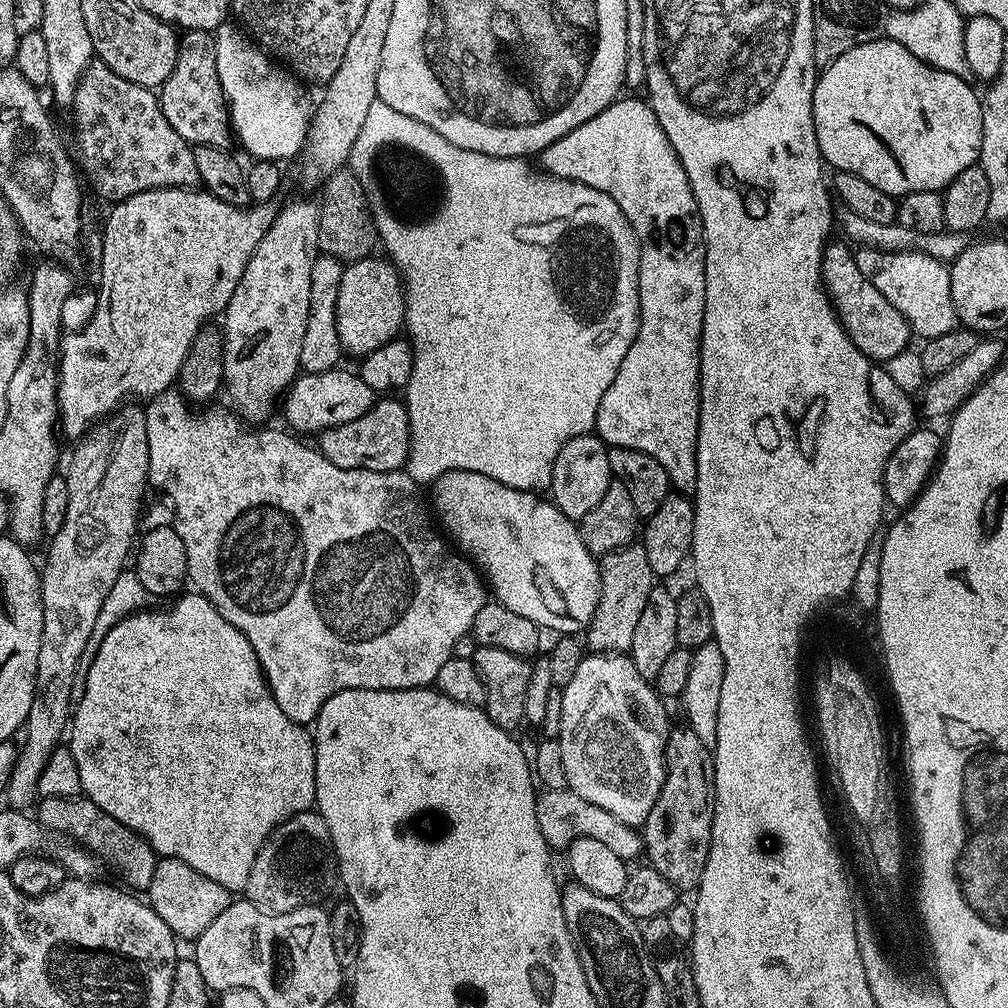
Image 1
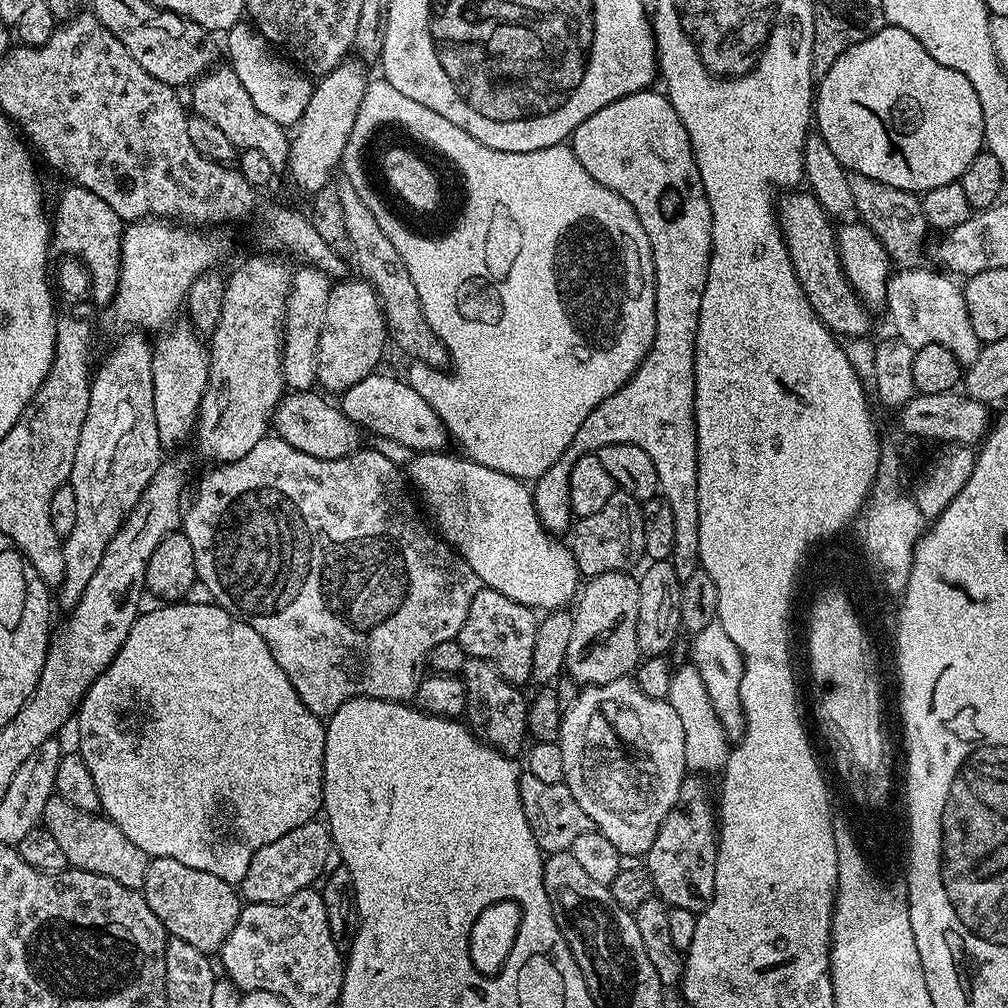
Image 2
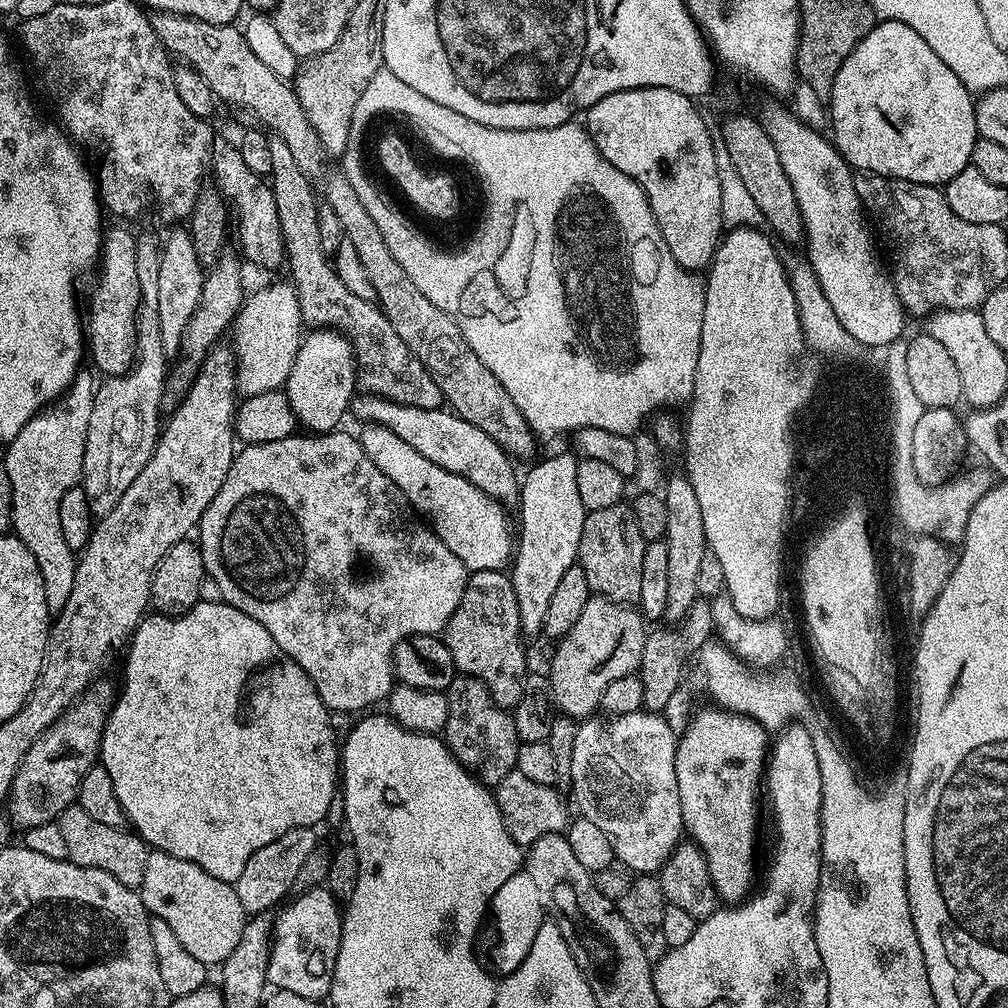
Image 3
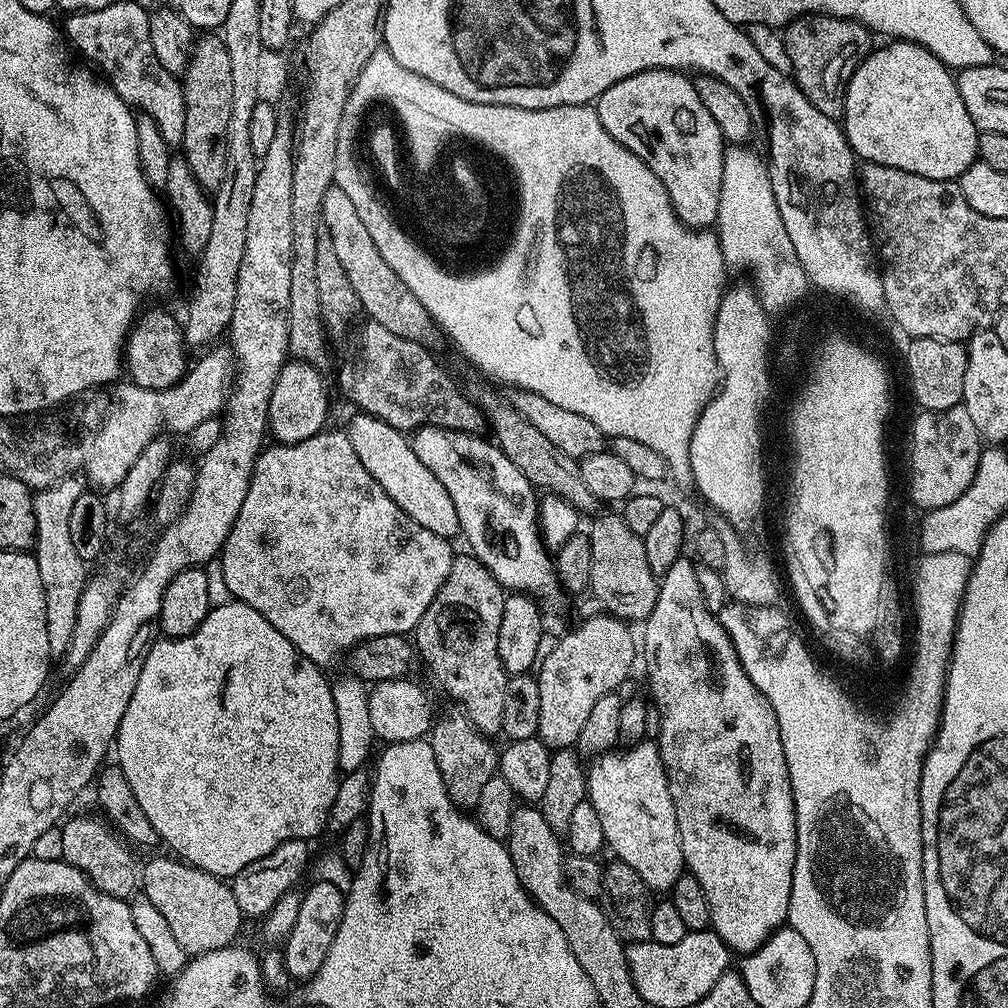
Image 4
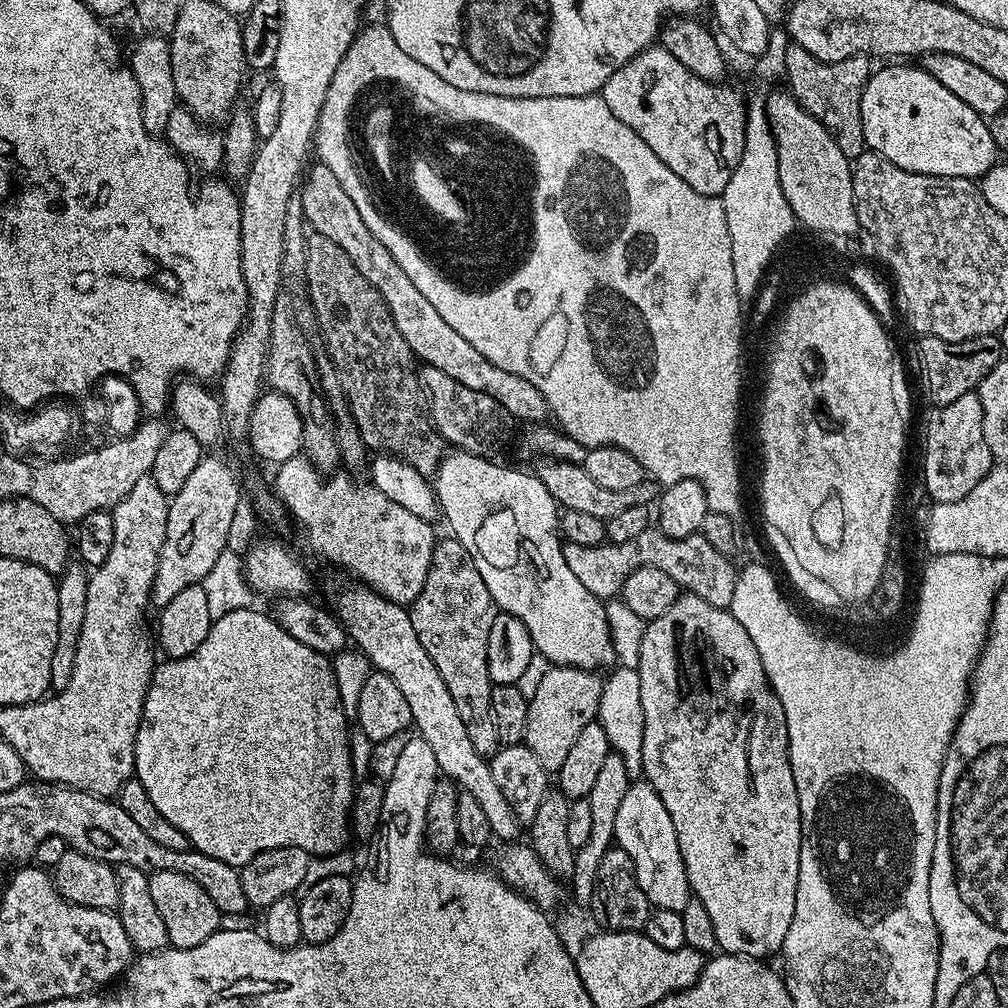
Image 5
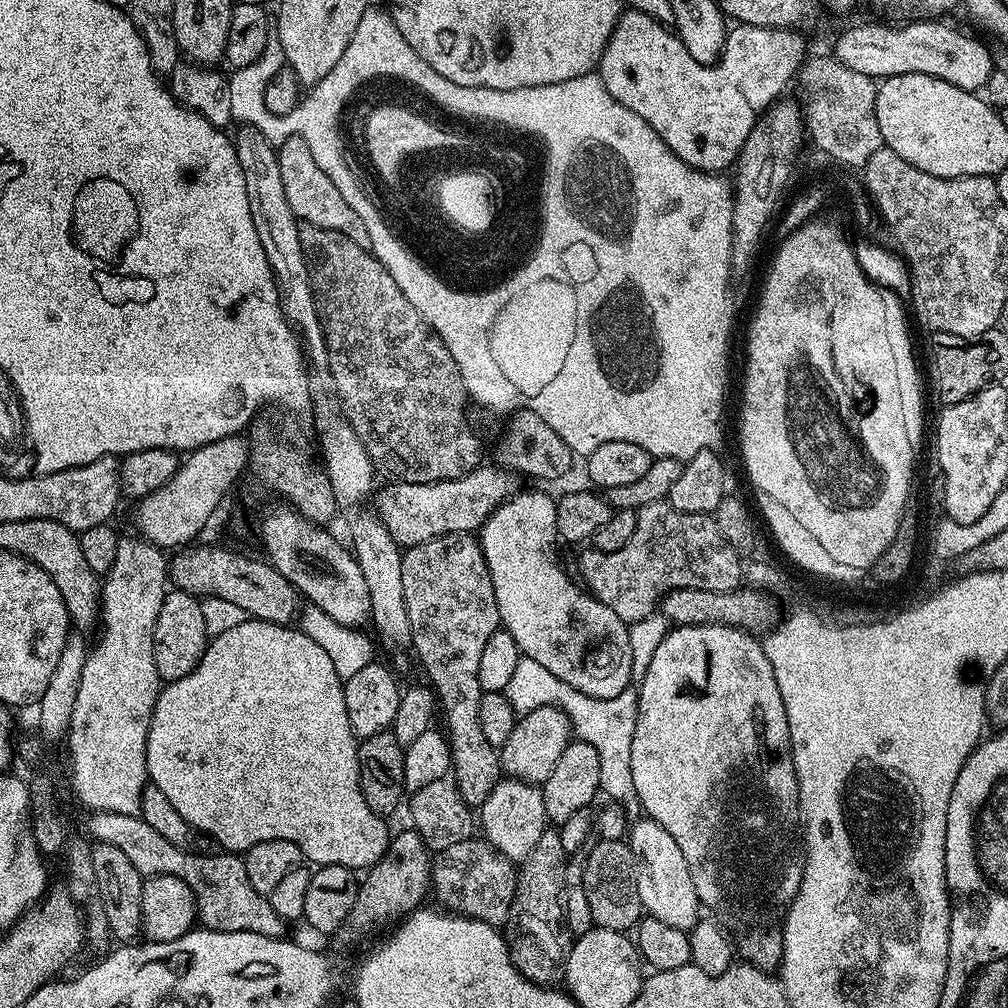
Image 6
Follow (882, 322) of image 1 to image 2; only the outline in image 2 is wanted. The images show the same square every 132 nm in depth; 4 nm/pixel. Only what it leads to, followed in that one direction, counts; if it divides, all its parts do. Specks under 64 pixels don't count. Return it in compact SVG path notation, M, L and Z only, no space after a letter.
M788 190L776 204L776 219L780 221L780 233L784 235L790 262L798 274L798 282L814 310L814 314L834 334L842 338L867 337L872 328L873 313L861 302L859 294L850 286L842 270L842 262L836 245L837 229L811 191Z

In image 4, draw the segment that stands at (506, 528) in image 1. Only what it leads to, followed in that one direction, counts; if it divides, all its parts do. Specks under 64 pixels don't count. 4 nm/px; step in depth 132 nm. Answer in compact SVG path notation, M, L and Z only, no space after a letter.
M367 414L357 415L357 420L352 420L346 425L346 431L350 438L350 446L354 446L354 454L366 466L370 478L398 502L398 506L418 526L426 526L434 534L445 538L452 538L460 532L458 514L454 510L454 502L450 502L450 494L446 494L446 486L418 462L418 454L414 454L409 437L381 420L374 420Z

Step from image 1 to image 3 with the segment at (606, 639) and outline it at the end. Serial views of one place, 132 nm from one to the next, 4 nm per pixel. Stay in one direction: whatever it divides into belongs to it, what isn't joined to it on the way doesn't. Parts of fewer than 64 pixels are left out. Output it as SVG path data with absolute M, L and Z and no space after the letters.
M589 595L586 610L582 610L578 622L570 626L564 636L559 637L556 653L552 656L552 669L546 672L552 691L552 703L563 715L570 719L583 722L599 709L602 694L606 686L617 678L626 678L639 669L642 662L642 646L646 635L646 621L635 607L627 604L615 604L604 596Z

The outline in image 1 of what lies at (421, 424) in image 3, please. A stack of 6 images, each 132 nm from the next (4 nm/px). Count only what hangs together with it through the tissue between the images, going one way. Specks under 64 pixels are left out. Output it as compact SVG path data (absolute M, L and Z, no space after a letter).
M340 371L300 374L292 381L283 397L282 408L284 404L284 416L289 424L287 427L293 433L319 434L325 428L337 428L339 424L354 422L354 418L372 409L374 393L370 390L370 386L366 386L366 382L362 382L362 378L355 371Z

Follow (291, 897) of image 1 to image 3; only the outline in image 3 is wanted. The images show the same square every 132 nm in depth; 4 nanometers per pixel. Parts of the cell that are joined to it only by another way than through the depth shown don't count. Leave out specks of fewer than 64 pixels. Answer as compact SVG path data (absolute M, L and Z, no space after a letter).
M315 827L286 830L286 834L274 838L270 846L262 846L262 850L255 852L250 862L246 862L242 874L238 874L234 881L236 893L245 913L267 913L269 911L267 908L275 909L296 888L298 870L302 870L302 866L317 851L316 831Z

